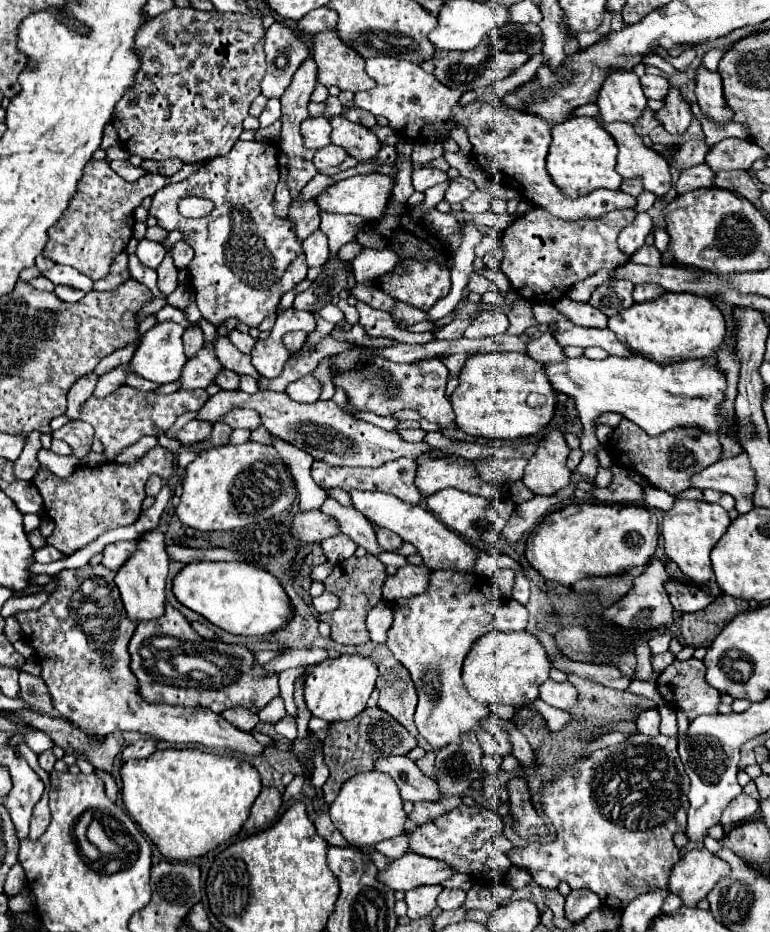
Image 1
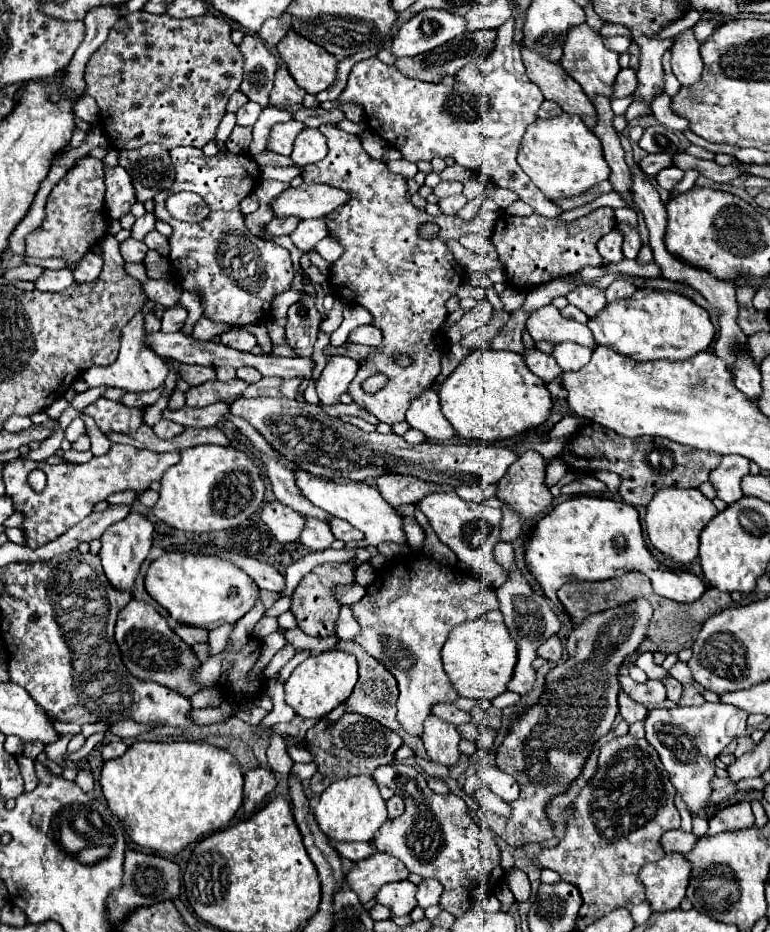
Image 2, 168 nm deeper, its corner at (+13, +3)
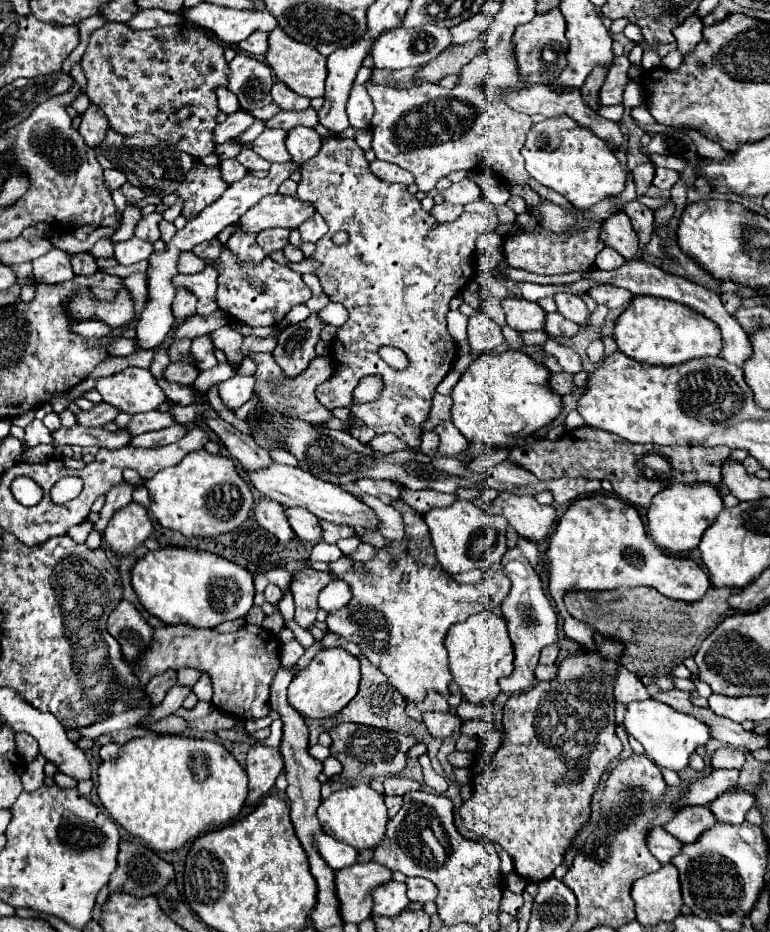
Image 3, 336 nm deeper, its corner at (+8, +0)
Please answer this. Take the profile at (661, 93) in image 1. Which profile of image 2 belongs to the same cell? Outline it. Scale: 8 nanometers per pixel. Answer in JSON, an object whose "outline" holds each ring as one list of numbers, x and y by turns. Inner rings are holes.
{"outline":[[621,69,615,77,615,95,613,97,627,97,635,93,637,89,637,77,633,69]]}

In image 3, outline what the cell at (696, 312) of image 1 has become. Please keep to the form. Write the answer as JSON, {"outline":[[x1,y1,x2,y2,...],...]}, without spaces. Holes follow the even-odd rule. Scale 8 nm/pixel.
{"outline":[[634,296,630,306,618,316,610,338,622,354,652,366,676,366,694,358,718,356,722,348,720,330,712,320,680,302,656,296]]}

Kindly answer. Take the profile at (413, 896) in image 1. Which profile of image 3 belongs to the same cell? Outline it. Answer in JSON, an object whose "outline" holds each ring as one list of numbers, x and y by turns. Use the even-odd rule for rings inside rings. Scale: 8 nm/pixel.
{"outline":[[386,882,382,886,378,886,372,892,374,898,374,916,398,916,400,912,408,910,408,896,406,896,406,884,400,882]]}

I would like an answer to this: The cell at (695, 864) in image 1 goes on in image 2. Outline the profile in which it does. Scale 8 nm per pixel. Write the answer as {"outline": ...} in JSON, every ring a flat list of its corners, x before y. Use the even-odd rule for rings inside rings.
{"outline":[[665,855,657,863,647,863,639,871,639,881,645,887,645,897,651,903,651,911,671,911,677,909,685,897,689,883,691,863,679,855]]}

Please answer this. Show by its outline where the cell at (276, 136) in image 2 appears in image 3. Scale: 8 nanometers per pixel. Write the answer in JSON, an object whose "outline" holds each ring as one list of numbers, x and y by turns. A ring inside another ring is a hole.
{"outline":[[266,128,254,140,254,152,268,162,290,162,292,156,286,150,286,136,288,132,282,128]]}

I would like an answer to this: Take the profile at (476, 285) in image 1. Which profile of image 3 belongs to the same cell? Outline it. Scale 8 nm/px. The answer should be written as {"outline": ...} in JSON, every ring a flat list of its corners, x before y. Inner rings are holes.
{"outline":[[486,298,486,300,482,302,482,308,484,308,484,312,486,312,498,326,506,326,506,314,504,314,498,298]]}

